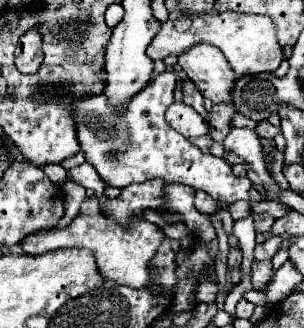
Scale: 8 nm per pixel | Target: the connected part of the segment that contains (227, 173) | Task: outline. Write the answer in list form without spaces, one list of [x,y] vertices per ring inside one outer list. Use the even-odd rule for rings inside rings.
[[[166,71],[158,75],[152,85],[142,89],[138,97],[132,97],[130,105],[126,105],[122,113],[114,113],[114,109],[110,109],[104,93],[72,97],[76,135],[80,149],[84,151],[86,163],[90,163],[98,171],[102,181],[110,187],[122,189],[126,185],[144,183],[158,177],[164,181],[186,183],[194,189],[202,189],[218,203],[232,205],[238,199],[254,201],[250,195],[254,185],[248,181],[248,177],[234,177],[230,165],[222,157],[202,153],[198,147],[190,145],[186,137],[170,129],[164,119],[164,113],[174,101],[174,87],[176,73]],[[112,151],[118,153],[118,161],[110,161],[110,157],[106,157],[106,153]]]

